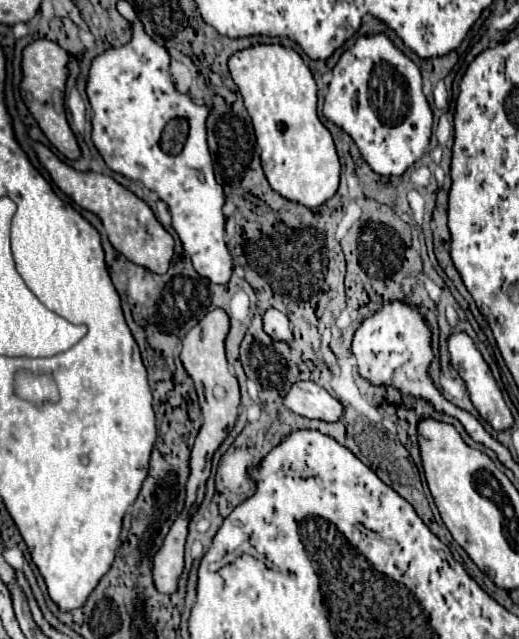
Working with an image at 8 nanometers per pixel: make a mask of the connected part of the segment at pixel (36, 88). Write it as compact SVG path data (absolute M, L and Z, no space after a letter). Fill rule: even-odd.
M34 40L22 50L22 80L20 80L20 96L38 122L40 130L46 138L70 160L80 158L80 148L76 138L68 126L66 112L64 112L64 84L68 76L68 54L54 44L52 40Z

